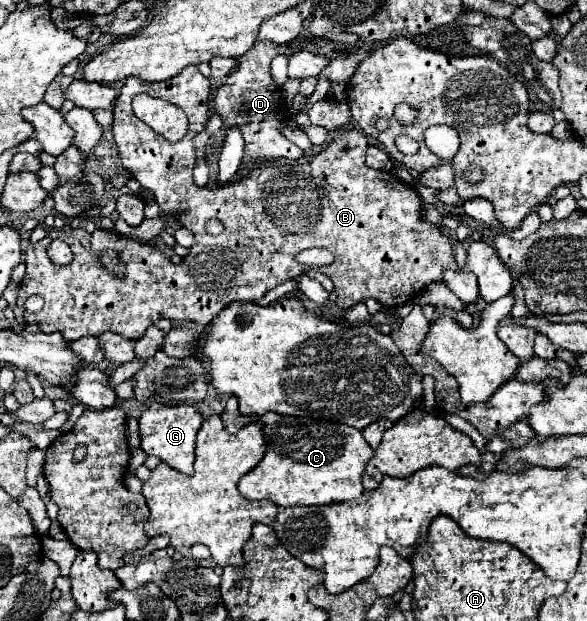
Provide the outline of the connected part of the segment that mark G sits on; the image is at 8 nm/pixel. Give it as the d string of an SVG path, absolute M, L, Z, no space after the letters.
M152 402L148 410L144 410L140 418L140 448L148 456L158 456L170 468L192 474L194 472L194 452L196 452L196 434L202 426L202 416L194 406L164 406L160 402Z

